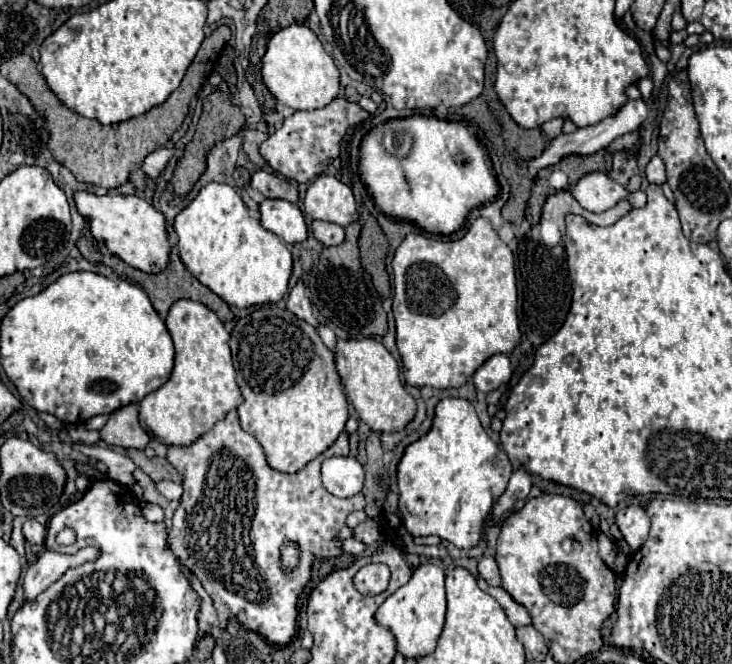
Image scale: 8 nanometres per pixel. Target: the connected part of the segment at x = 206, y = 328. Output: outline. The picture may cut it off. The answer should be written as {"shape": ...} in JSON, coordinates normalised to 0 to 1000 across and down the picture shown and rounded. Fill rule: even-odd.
{"shape":[[[245,450],[234,459],[225,489],[236,508],[239,520],[239,553],[231,568],[231,574],[217,583],[214,589],[198,595],[190,604],[190,631],[195,631],[195,640],[209,658],[225,670],[258,670],[266,664],[275,652],[286,649],[288,640],[310,625],[313,616],[321,616],[332,601],[329,589],[321,577],[321,556],[316,544],[316,529],[313,529],[313,502],[305,492],[302,480],[277,456],[261,453],[261,450]]]}

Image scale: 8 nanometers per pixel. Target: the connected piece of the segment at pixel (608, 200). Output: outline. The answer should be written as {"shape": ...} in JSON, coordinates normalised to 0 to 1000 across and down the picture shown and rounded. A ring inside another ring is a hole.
{"shape":[[[821,258],[794,264],[791,273],[780,282],[780,291],[794,306],[794,312],[810,321],[824,321],[846,303],[859,303],[869,313],[880,312],[884,303],[878,286],[857,288],[857,282],[846,279],[840,270]]]}

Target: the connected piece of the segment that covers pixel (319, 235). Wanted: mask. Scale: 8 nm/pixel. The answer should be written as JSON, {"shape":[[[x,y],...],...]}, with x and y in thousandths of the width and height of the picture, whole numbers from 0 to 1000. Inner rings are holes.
{"shape":[[[428,333],[425,336],[425,351],[430,360],[436,360],[441,369],[466,369],[471,360],[471,345],[466,339],[455,339],[447,333]]]}

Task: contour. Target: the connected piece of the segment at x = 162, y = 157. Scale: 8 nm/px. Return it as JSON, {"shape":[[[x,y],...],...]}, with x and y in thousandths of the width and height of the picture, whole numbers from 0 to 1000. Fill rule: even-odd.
{"shape":[[[212,224],[206,233],[198,236],[198,245],[195,245],[195,258],[204,264],[204,267],[217,267],[217,261],[225,255],[228,242],[234,239],[239,227],[236,224]]]}

